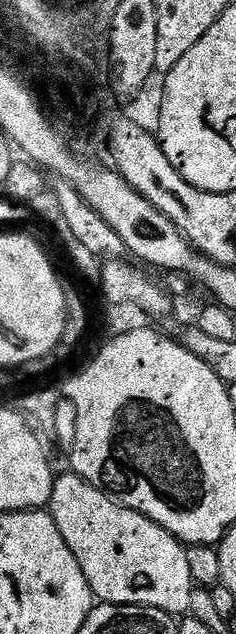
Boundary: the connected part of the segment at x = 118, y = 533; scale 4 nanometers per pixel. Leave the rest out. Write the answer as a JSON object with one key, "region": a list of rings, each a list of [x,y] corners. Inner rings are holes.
{"region":[[[64,473],[64,477],[54,478],[49,512],[61,539],[77,559],[92,594],[108,605],[138,607],[163,615],[186,614],[193,592],[187,549],[148,517],[110,501],[74,473]]]}

